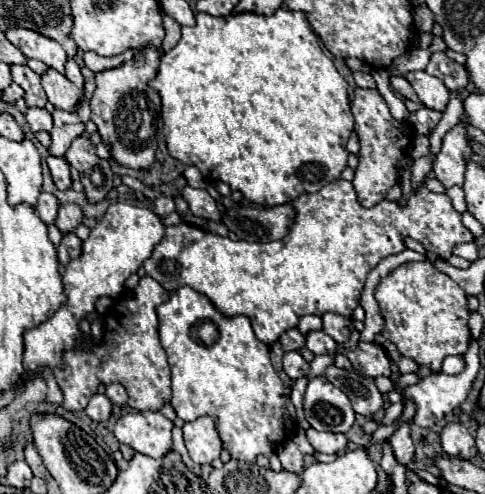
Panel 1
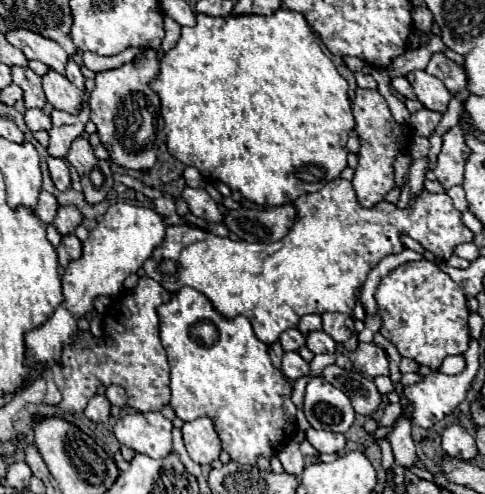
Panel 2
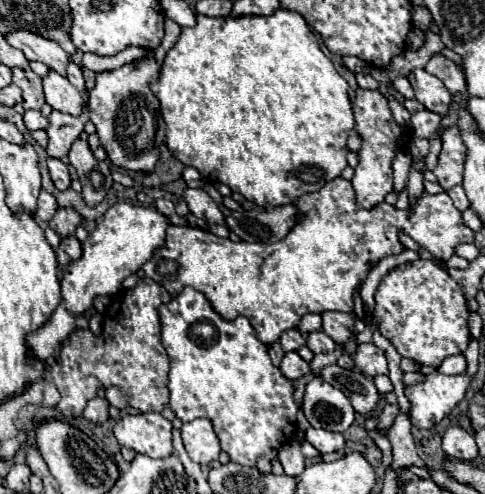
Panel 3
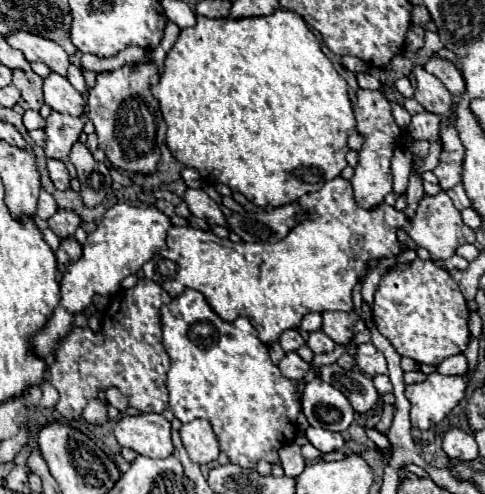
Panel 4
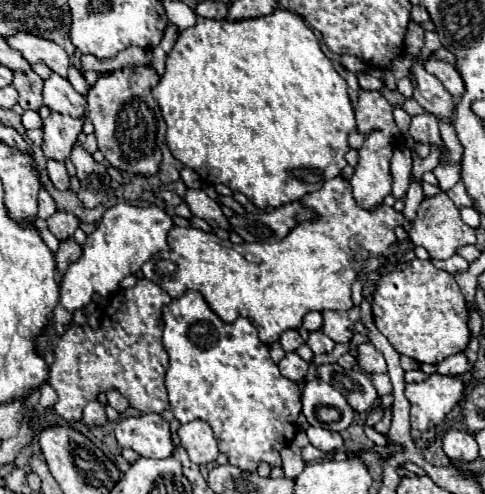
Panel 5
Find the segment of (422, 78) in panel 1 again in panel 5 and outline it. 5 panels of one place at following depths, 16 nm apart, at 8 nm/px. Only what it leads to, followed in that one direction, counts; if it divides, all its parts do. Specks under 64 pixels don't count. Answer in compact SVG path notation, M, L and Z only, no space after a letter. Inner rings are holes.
M416 64L412 68L412 78L414 78L414 98L416 102L426 110L432 112L440 118L450 118L454 112L454 96L450 96L450 92L444 88L444 84L440 80L436 80L436 76L428 74L424 70L424 66Z

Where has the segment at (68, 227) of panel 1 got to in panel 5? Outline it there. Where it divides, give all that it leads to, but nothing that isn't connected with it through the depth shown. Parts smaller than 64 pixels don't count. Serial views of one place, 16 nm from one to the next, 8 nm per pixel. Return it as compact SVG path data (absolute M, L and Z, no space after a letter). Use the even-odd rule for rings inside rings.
M58 210L56 214L52 214L48 220L48 228L52 230L52 234L56 234L58 240L66 240L74 234L74 230L80 226L80 218L72 212L64 212Z

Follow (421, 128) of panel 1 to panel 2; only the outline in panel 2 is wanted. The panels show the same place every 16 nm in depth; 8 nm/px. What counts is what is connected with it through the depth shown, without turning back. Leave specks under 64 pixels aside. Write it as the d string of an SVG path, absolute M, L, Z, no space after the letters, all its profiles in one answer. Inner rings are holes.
M422 108L422 110L418 110L418 112L414 112L410 116L410 124L412 124L412 128L414 128L414 132L418 136L426 136L428 138L434 132L434 128L438 126L440 118L442 118L440 112L432 112L432 110Z

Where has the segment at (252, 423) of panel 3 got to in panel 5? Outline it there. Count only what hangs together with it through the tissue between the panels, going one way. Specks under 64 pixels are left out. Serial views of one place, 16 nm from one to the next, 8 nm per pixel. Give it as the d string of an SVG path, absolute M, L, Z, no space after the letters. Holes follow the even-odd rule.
M186 290L180 298L164 306L162 320L162 342L170 356L166 388L170 394L170 410L174 412L174 416L182 424L196 418L206 420L214 430L220 452L228 456L230 464L242 470L256 470L260 460L268 462L270 466L280 466L280 450L296 436L296 418L300 414L300 388L296 382L280 374L278 366L268 354L268 346L260 342L256 328L246 318L238 318L232 324L220 320L220 316L210 310L204 296L196 290Z

